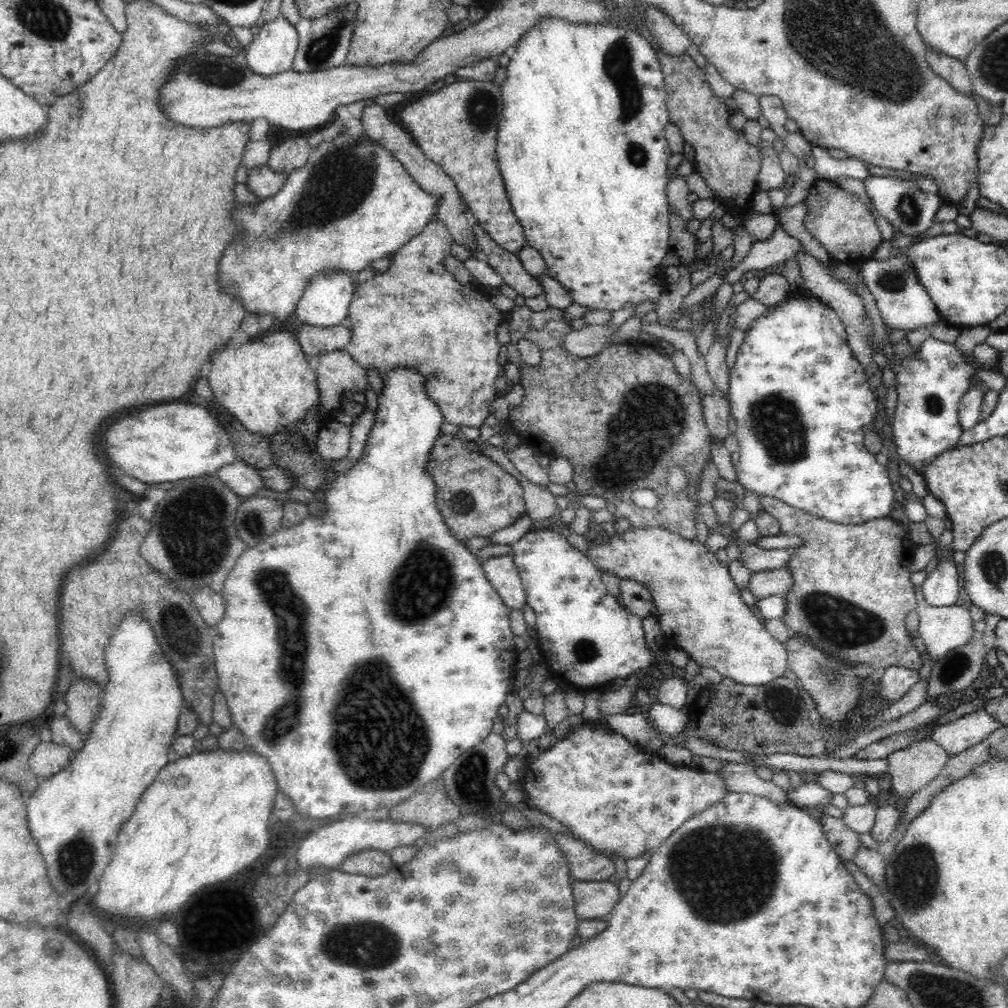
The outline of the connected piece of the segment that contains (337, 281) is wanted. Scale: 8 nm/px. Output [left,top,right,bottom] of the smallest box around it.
[296,271,354,328]

